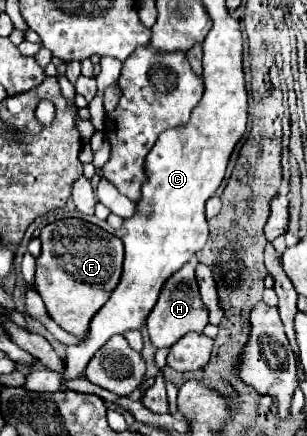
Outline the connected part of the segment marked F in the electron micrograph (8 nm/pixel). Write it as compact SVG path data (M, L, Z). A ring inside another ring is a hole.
M63 218L47 224L41 234L41 254L35 258L35 288L41 294L49 316L69 334L83 338L93 314L109 300L123 266L123 242L107 230L79 220Z

